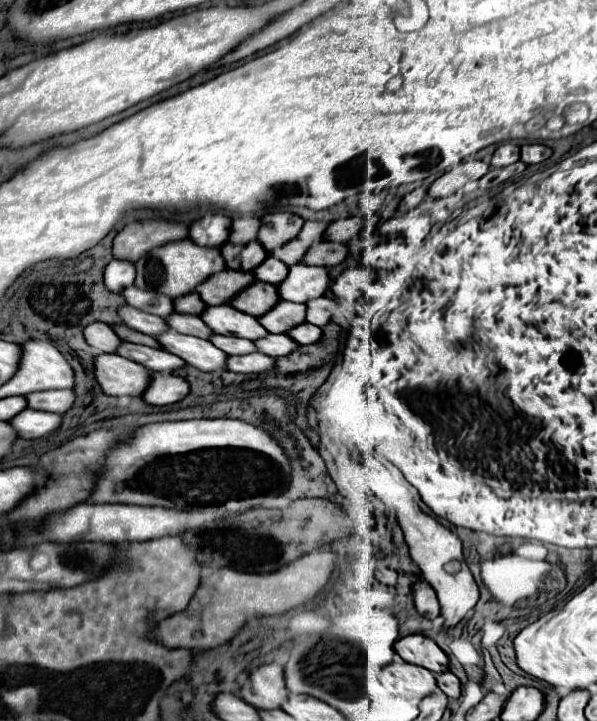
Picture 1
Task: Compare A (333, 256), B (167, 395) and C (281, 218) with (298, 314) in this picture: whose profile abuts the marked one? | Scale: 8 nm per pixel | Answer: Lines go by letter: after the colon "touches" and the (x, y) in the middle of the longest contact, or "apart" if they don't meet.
A: apart
B: apart
C: apart

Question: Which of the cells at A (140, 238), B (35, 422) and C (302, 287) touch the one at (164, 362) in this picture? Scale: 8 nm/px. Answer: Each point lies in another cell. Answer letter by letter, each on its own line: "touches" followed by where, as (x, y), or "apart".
A: apart
B: apart
C: apart

